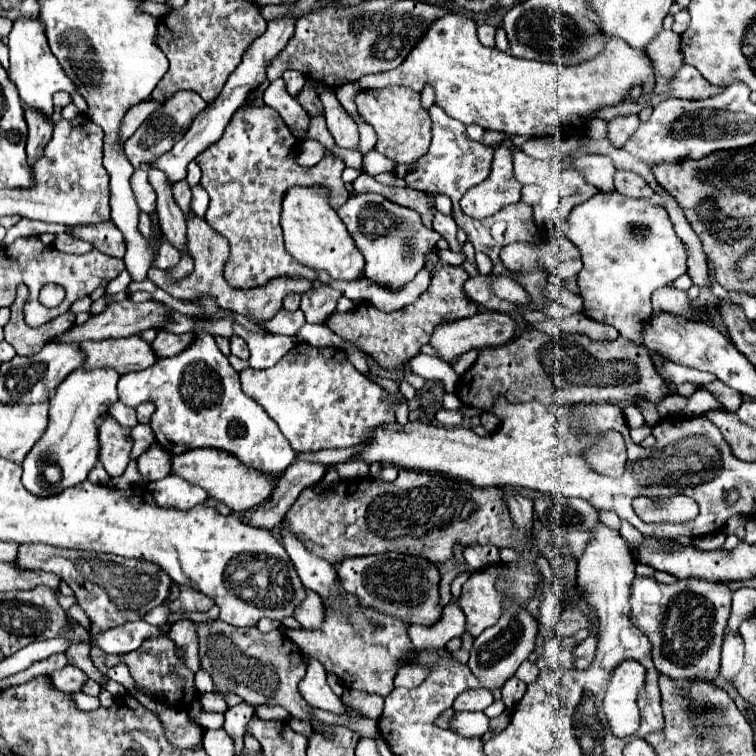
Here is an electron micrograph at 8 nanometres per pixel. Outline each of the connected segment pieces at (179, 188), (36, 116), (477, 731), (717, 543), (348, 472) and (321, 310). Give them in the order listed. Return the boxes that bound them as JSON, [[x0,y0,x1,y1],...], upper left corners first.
[[174,181,192,213],[24,105,54,165],[452,713,488,737],[692,531,726,549],[336,461,368,477],[302,287,342,323]]

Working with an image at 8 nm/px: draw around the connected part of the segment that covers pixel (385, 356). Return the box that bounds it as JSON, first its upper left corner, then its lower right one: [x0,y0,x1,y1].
[328,251,478,371]

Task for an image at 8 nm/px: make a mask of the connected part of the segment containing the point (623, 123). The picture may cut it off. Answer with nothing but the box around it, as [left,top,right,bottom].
[608,115,640,147]

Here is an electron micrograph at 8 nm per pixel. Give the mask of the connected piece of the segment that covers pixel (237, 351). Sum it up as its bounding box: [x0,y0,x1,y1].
[230,335,248,359]

